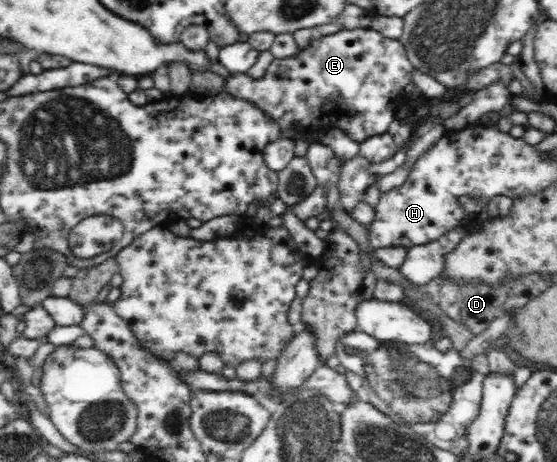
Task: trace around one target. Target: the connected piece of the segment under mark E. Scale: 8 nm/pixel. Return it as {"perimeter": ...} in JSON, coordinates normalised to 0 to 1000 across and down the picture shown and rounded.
{"perimeter":[[[637,61],[637,63],[614,63],[594,76],[576,78],[575,84],[564,84],[555,102],[548,106],[537,104],[535,117],[524,121],[524,126],[492,126],[487,141],[479,147],[474,165],[465,171],[452,171],[443,156],[413,156],[411,165],[404,173],[402,199],[418,203],[420,210],[434,212],[445,221],[452,221],[458,232],[472,238],[483,253],[488,253],[496,262],[496,271],[503,273],[503,286],[515,277],[553,281],[560,273],[564,277],[578,277],[585,268],[592,277],[609,277],[628,297],[628,301],[639,307],[650,307],[657,299],[675,294],[675,290],[689,290],[697,286],[697,273],[707,264],[707,242],[711,242],[711,229],[715,227],[715,212],[724,210],[725,190],[738,177],[740,154],[745,147],[731,123],[729,106],[724,93],[713,84],[697,84],[673,63],[661,61]]]}

